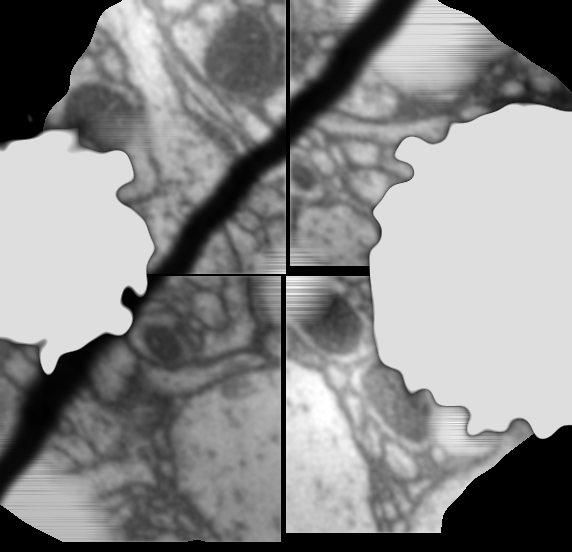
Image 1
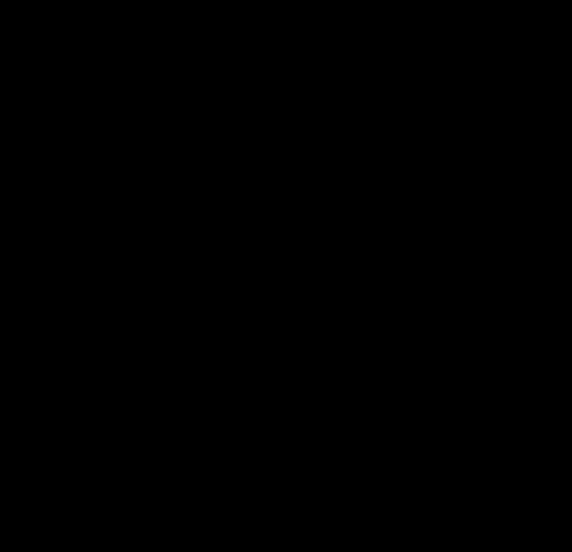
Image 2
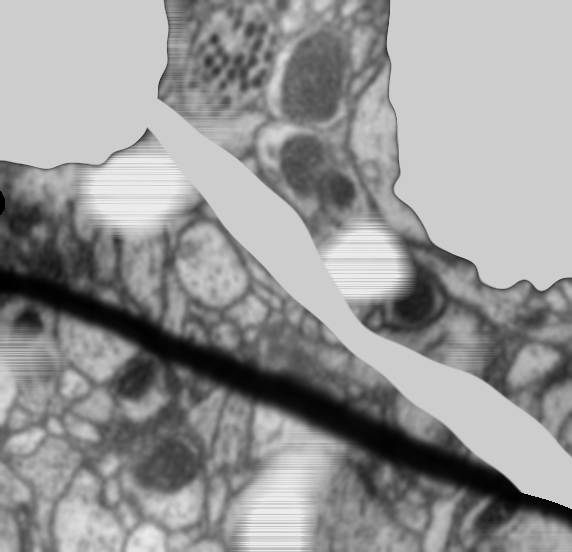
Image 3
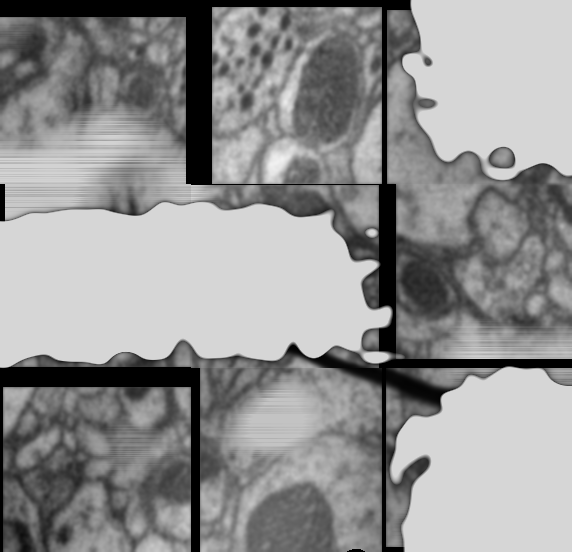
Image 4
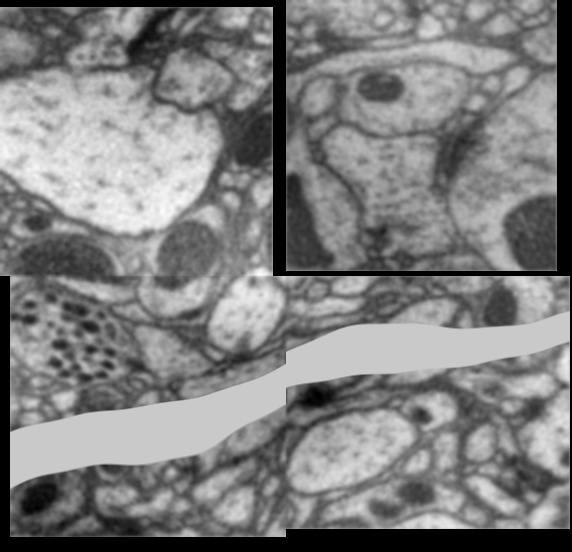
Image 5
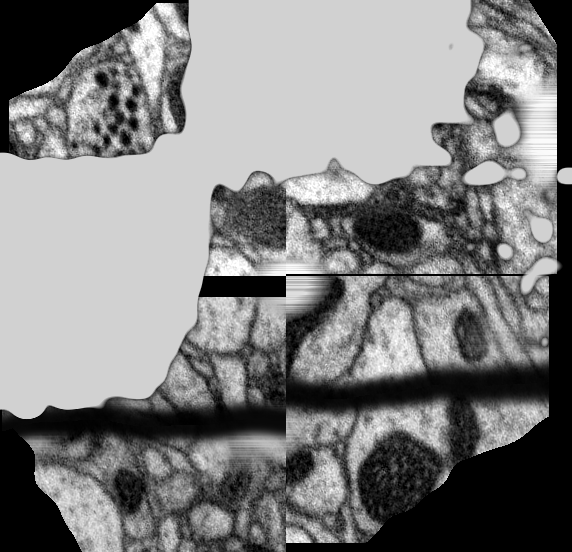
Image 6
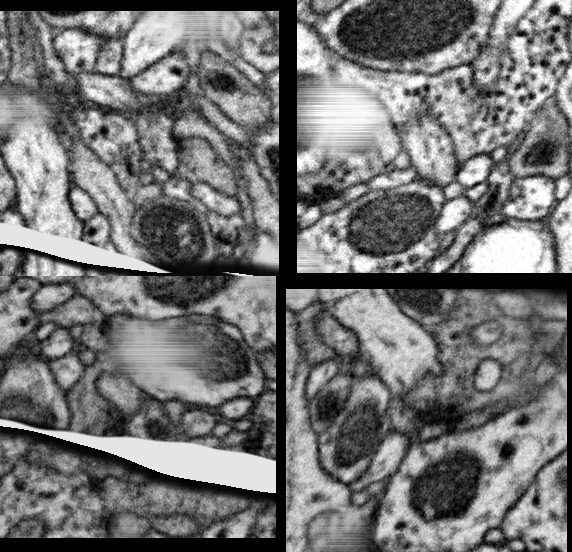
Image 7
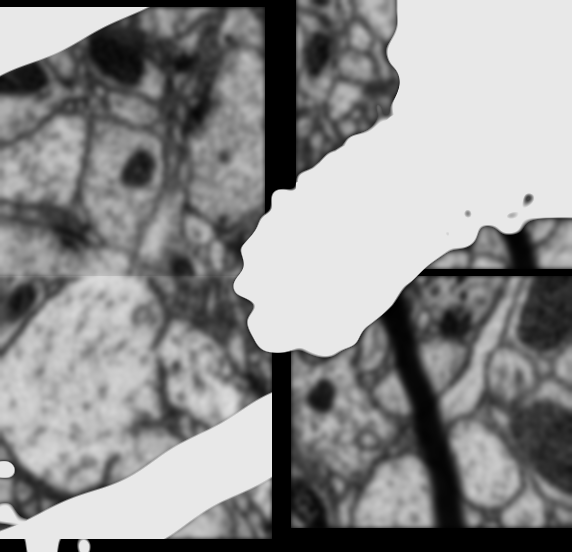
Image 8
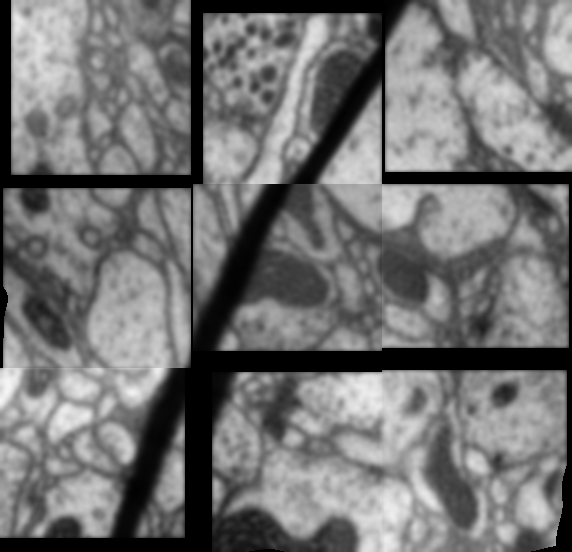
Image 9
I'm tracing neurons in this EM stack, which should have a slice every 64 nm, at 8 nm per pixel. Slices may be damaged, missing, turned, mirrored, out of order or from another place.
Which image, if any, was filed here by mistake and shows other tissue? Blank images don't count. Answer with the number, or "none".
7

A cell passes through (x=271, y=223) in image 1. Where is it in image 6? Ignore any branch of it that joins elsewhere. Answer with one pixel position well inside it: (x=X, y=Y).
(x=272, y=321)

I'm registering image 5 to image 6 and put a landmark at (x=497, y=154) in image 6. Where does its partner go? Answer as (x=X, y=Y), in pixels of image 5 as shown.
(x=245, y=13)

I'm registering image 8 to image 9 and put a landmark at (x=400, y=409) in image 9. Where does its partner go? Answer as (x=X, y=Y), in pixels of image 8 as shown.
(x=124, y=175)

